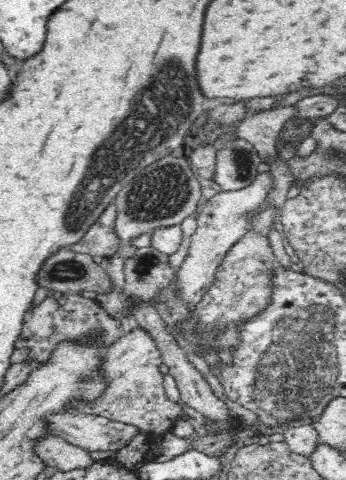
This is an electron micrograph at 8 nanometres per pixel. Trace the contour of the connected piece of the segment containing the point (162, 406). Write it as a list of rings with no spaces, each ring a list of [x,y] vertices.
[[[134,326],[125,337],[106,348],[101,356],[97,375],[103,383],[102,393],[92,400],[68,400],[63,411],[106,417],[137,427],[153,437],[162,436],[166,431],[170,431],[176,420],[183,418],[180,404],[170,400],[164,390],[163,375],[158,368],[162,364],[162,358],[148,332]]]

